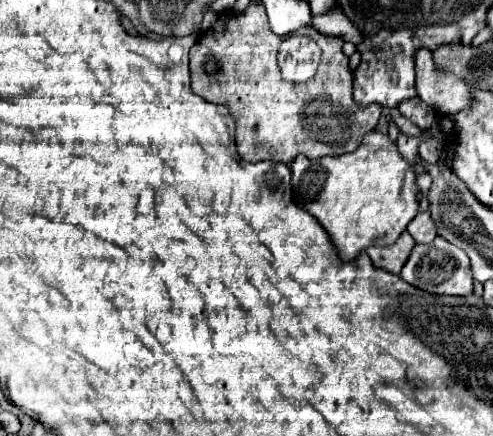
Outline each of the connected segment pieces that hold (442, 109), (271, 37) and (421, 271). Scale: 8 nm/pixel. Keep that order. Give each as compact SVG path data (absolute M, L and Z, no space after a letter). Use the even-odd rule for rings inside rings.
M430 51L416 53L416 89L418 97L438 113L456 113L472 101L464 79L438 71Z
M250 3L244 13L240 15L222 15L216 19L216 23L206 29L200 39L190 49L190 87L192 93L200 95L202 99L210 103L226 105L232 111L232 117L236 119L236 149L242 159L246 161L280 161L290 165L298 155L306 155L308 159L324 157L324 155L342 155L348 151L354 151L366 133L370 133L380 119L380 105L372 107L356 107L352 99L352 71L348 67L348 57L342 53L342 39L326 37L314 31L312 27L302 27L296 31L296 35L308 35L312 37L320 49L322 49L322 61L318 67L318 73L308 83L288 83L280 77L280 67L276 61L280 37L272 33L268 25L268 17L262 3ZM208 57L216 57L220 63L220 69L216 75L208 75L204 71L204 63Z
M436 237L432 243L420 243L412 249L406 265L400 271L400 279L406 283L412 283L414 287L420 287L428 293L438 295L470 295L472 293L472 271L470 271L470 259L468 255L452 245L450 241Z

